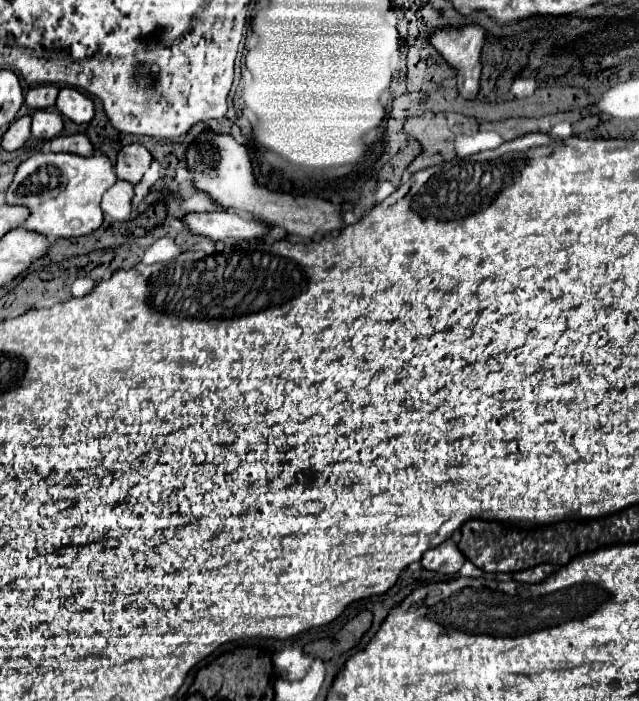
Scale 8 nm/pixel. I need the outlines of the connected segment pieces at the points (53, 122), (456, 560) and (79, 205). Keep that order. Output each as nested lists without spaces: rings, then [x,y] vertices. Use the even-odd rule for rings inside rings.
[[[36,111],[32,115],[32,137],[54,139],[62,131],[62,117],[56,111]]]
[[[446,539],[444,543],[440,543],[434,549],[428,549],[422,555],[422,567],[424,569],[432,569],[438,573],[458,573],[460,567],[464,565],[464,557],[458,551],[458,545],[452,539]]]
[[[40,151],[18,165],[4,199],[6,205],[22,205],[30,209],[30,215],[24,221],[26,229],[52,239],[78,237],[88,235],[102,225],[100,199],[114,181],[114,167],[104,155],[92,155],[86,159],[70,153]]]

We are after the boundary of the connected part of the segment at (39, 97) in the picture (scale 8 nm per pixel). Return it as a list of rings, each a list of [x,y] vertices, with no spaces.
[[[40,85],[40,87],[32,87],[26,93],[26,105],[30,109],[52,109],[56,95],[58,95],[58,87],[56,85]]]

